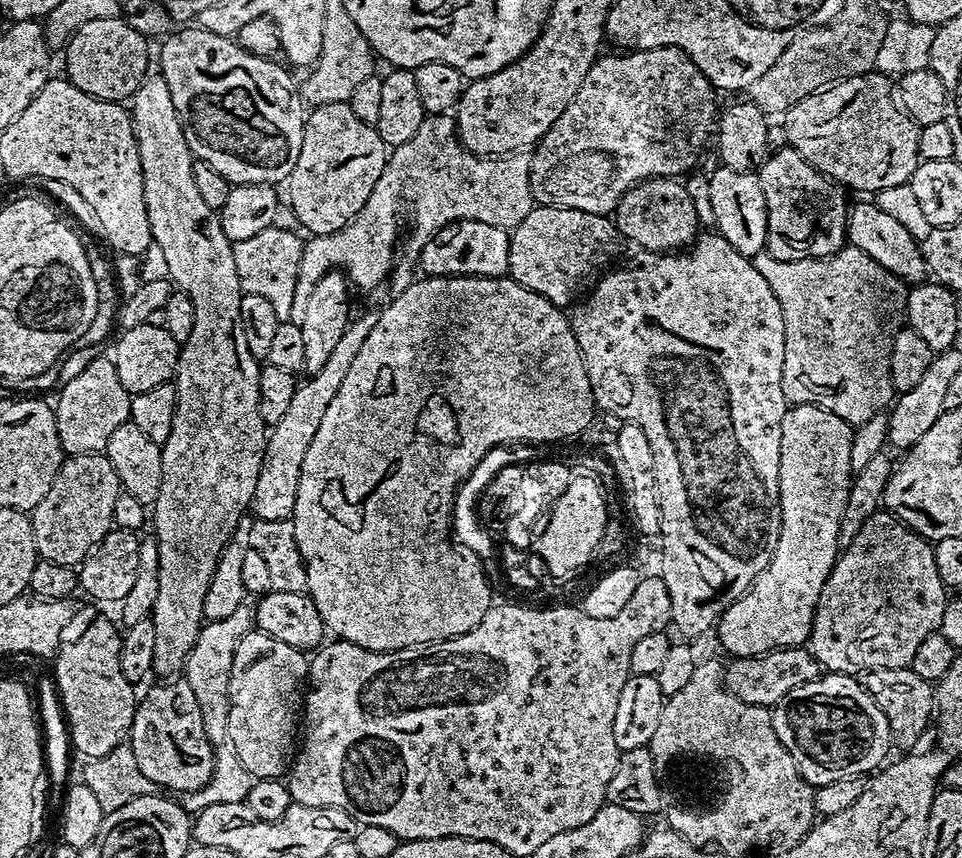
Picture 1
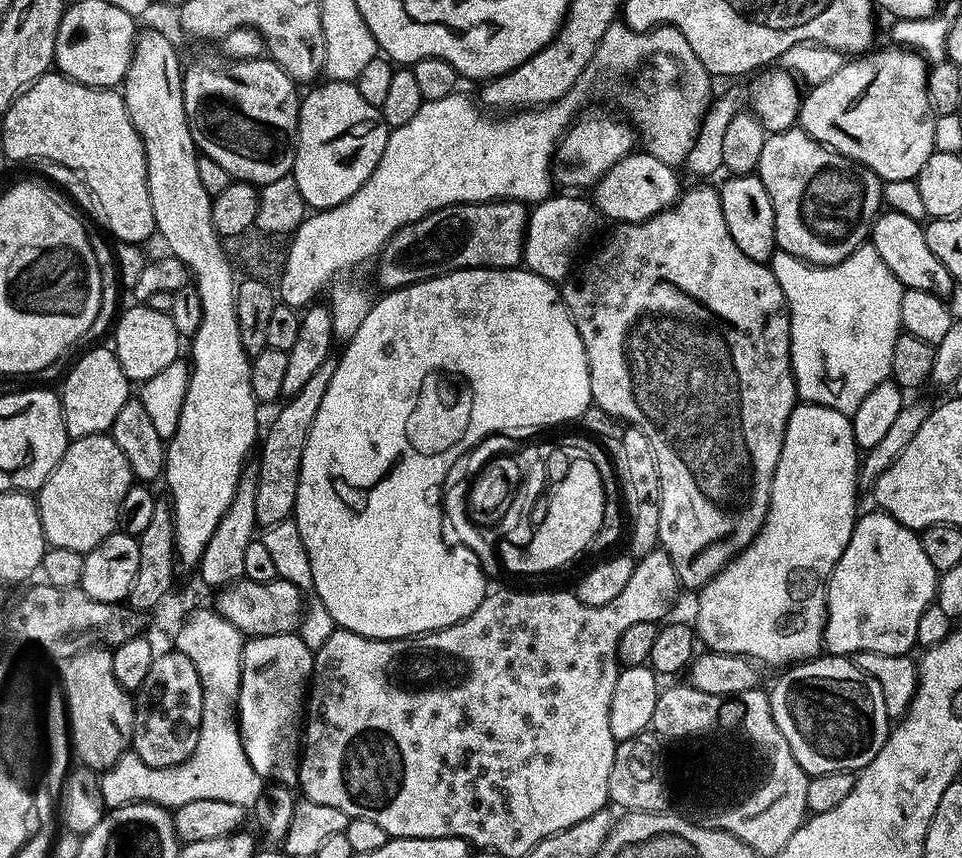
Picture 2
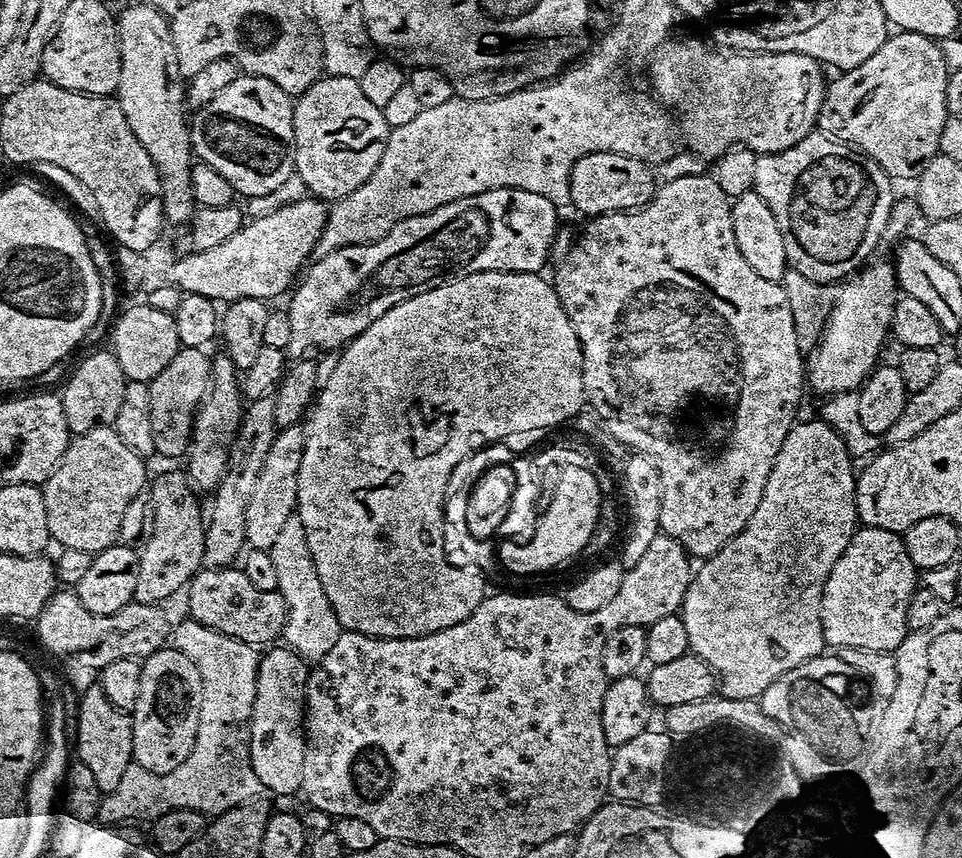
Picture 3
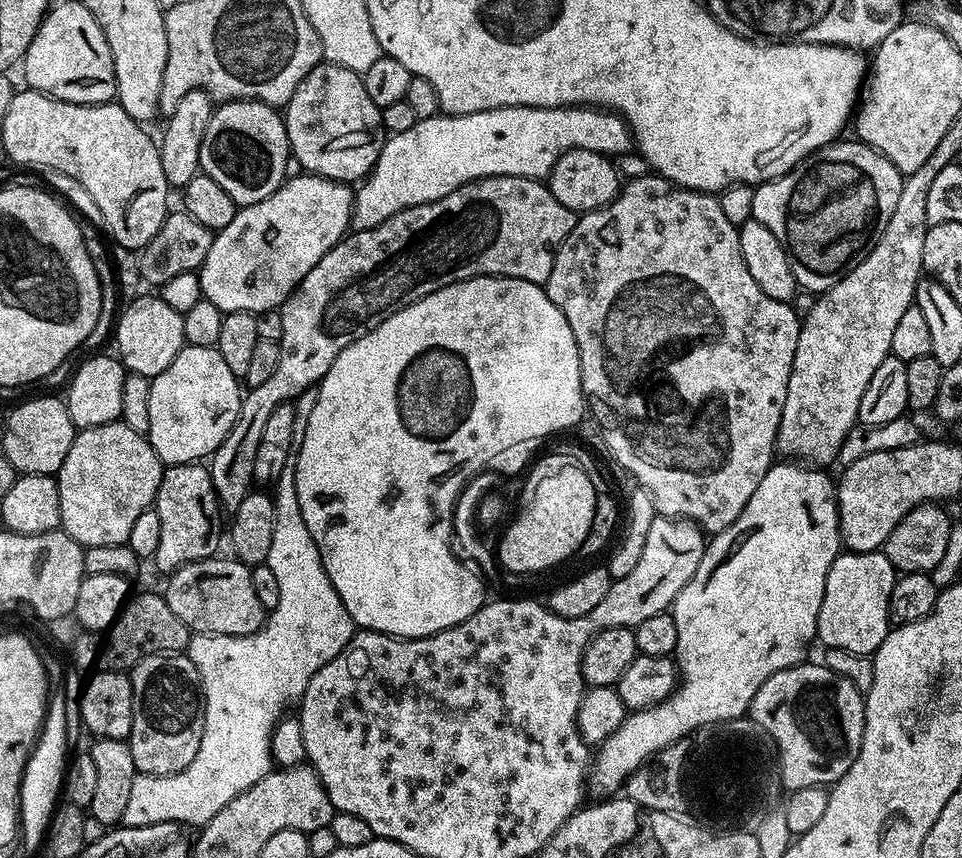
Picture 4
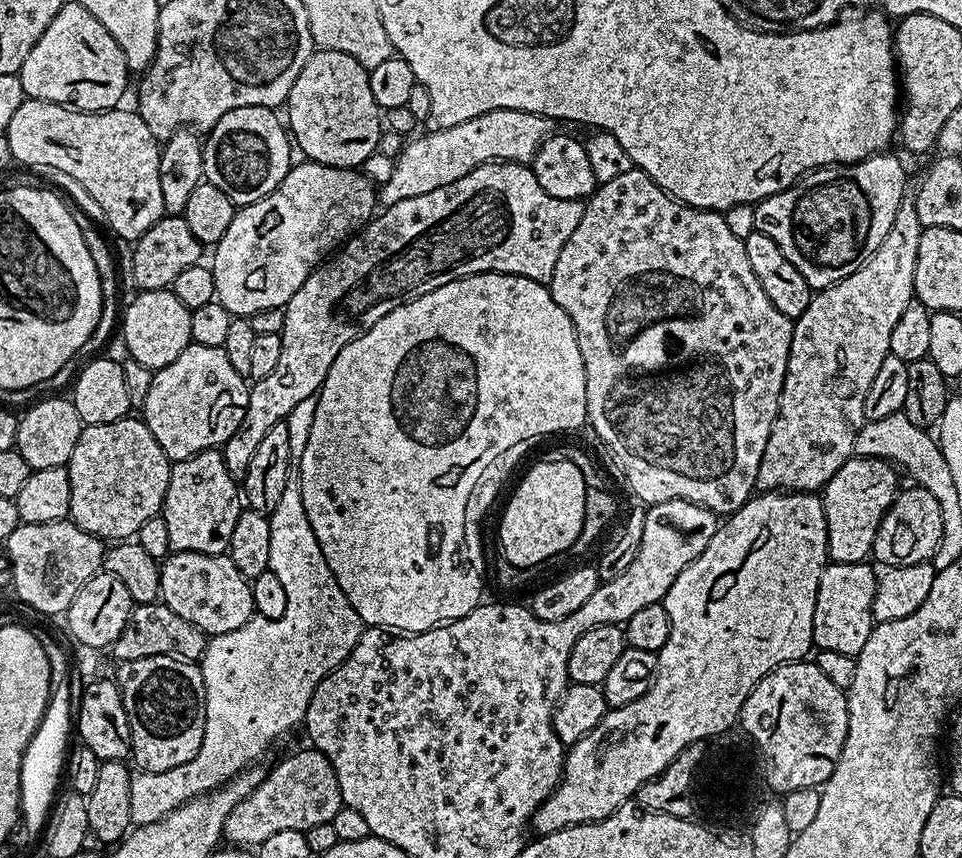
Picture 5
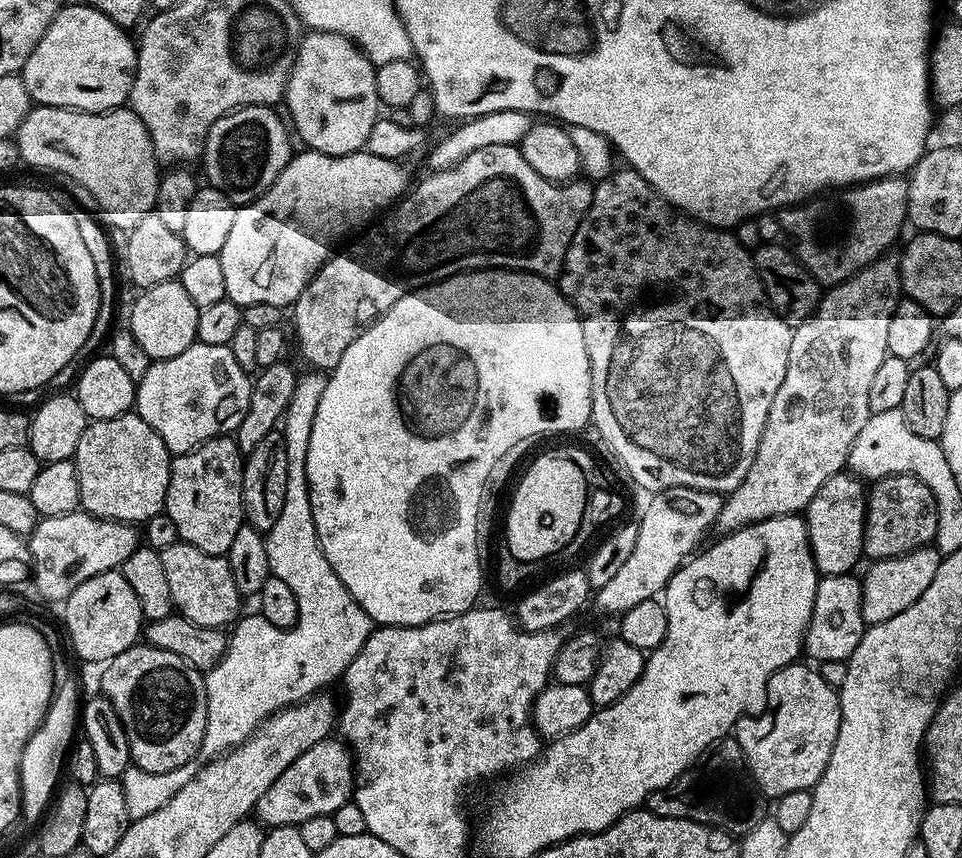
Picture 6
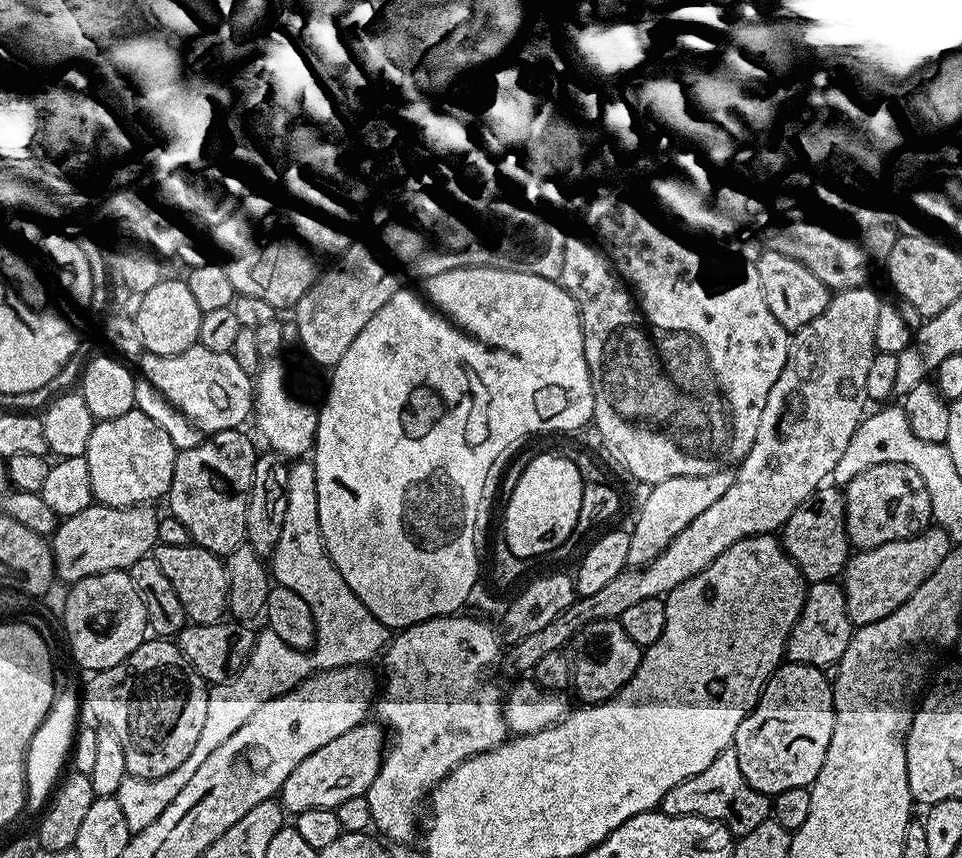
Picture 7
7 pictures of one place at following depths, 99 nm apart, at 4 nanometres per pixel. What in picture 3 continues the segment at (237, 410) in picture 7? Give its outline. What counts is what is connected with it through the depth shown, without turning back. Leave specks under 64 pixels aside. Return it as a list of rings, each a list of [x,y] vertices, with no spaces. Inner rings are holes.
[[[181,348],[166,370],[150,381],[150,414],[154,422],[154,446],[159,455],[183,457],[190,447],[192,425],[212,382],[212,360],[202,348]]]

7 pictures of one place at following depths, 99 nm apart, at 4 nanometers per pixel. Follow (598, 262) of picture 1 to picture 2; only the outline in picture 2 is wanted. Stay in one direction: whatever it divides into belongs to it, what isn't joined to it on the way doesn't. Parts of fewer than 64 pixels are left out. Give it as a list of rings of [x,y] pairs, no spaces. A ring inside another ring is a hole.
[[[553,194],[547,200],[539,201],[531,209],[524,233],[523,267],[527,268],[531,275],[541,276],[545,282],[563,282],[569,279],[573,271],[572,259],[580,248],[580,239],[595,226],[596,220],[598,221],[597,209],[589,201],[588,205],[586,201],[576,197],[579,195],[564,195],[568,196]]]

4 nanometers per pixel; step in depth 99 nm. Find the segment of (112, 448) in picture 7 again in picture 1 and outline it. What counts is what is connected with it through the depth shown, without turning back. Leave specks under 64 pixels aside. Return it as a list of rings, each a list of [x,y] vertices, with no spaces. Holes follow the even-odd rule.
[[[97,452],[72,454],[61,464],[46,498],[31,509],[34,542],[41,560],[76,566],[102,542],[114,525],[114,502],[121,494],[120,479],[107,455]]]

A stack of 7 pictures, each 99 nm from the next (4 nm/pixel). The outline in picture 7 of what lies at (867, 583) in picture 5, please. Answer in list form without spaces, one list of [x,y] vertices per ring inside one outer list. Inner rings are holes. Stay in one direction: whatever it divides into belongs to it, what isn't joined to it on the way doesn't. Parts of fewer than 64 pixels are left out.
[[[836,580],[808,584],[800,616],[788,635],[787,659],[793,664],[805,664],[821,670],[827,669],[827,664],[839,665],[842,654],[846,654],[846,646],[850,646],[853,631],[843,587]]]

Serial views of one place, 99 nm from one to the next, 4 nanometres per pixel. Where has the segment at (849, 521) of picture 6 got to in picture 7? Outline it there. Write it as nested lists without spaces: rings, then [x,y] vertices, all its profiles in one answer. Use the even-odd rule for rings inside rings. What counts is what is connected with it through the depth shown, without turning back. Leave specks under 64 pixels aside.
[[[821,486],[816,489],[794,514],[785,522],[782,529],[782,543],[788,557],[798,566],[801,576],[808,584],[836,580],[848,565],[850,545],[847,528],[844,525],[844,495],[839,487]]]

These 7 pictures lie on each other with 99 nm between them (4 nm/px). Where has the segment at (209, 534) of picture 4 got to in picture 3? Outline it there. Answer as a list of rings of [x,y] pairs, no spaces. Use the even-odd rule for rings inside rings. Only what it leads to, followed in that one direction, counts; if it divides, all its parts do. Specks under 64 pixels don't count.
[[[183,471],[155,476],[150,480],[154,534],[150,534],[143,548],[139,549],[138,586],[134,586],[134,600],[138,604],[160,604],[170,599],[179,588],[180,591],[187,589],[203,565],[206,550],[206,512],[200,509],[192,481]]]

